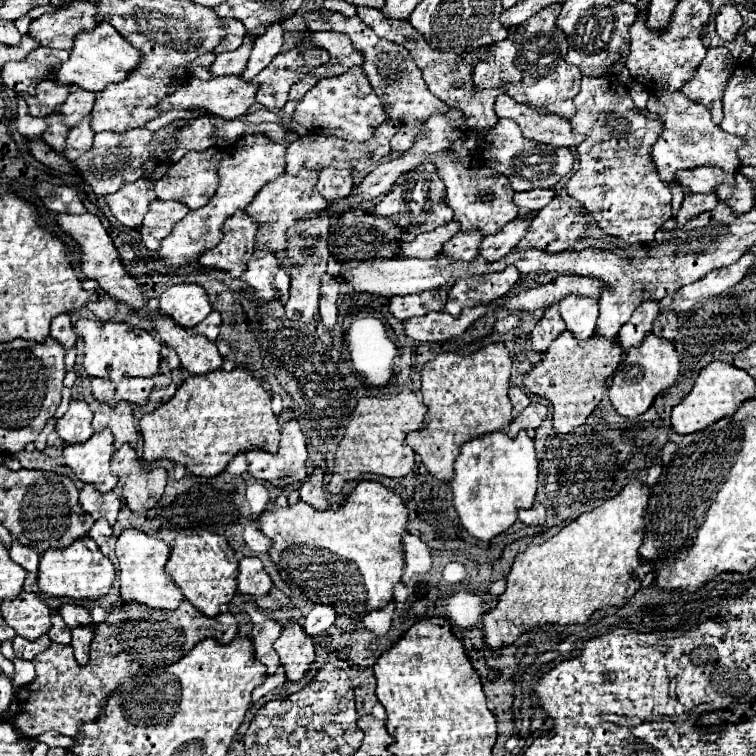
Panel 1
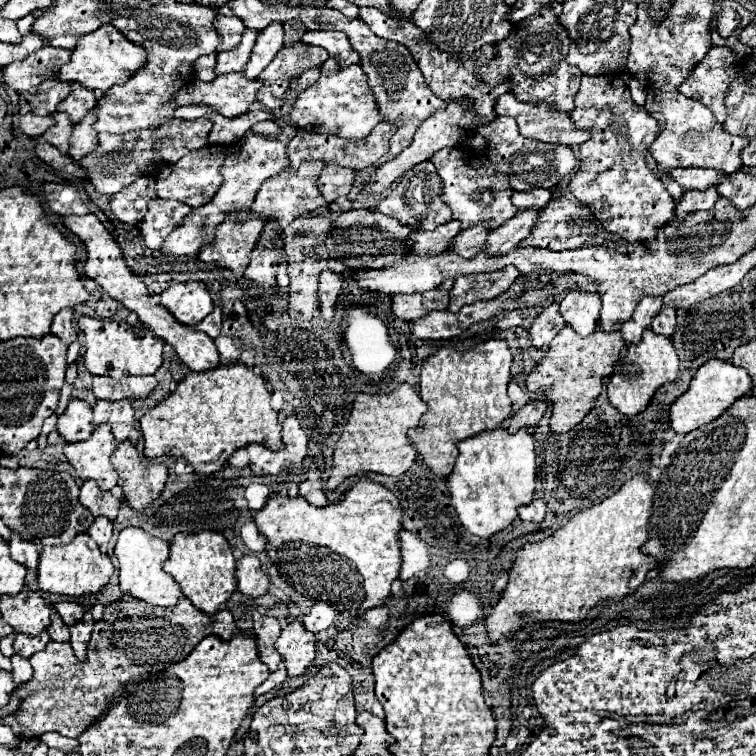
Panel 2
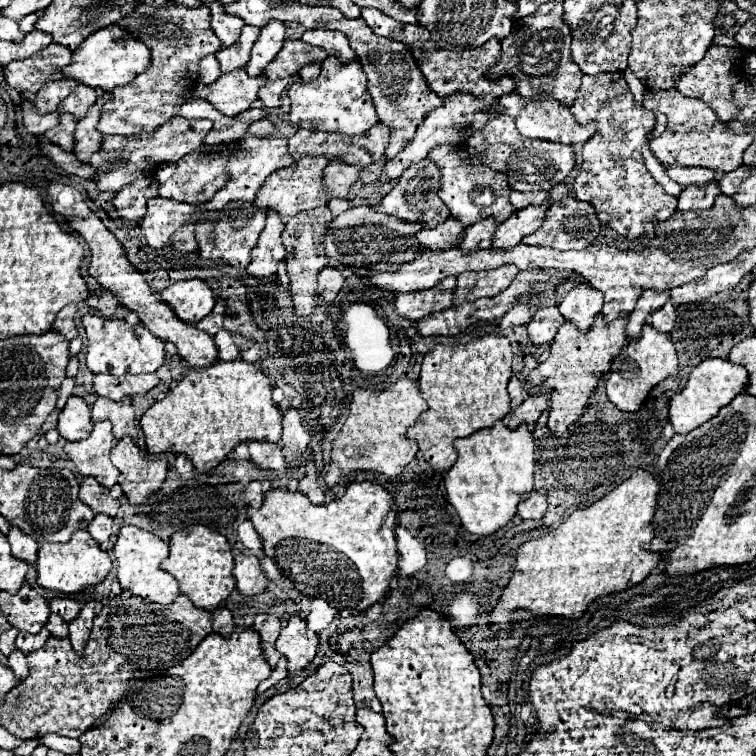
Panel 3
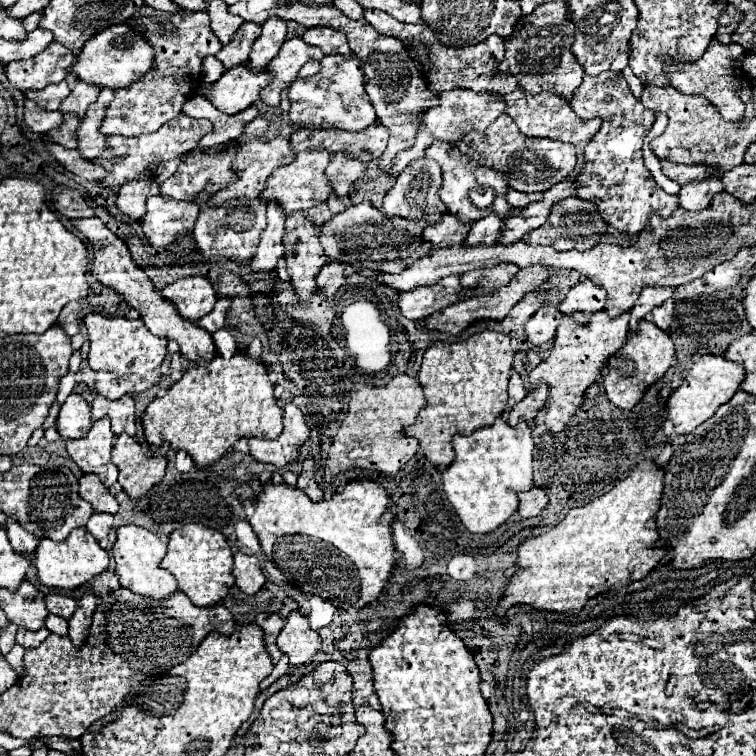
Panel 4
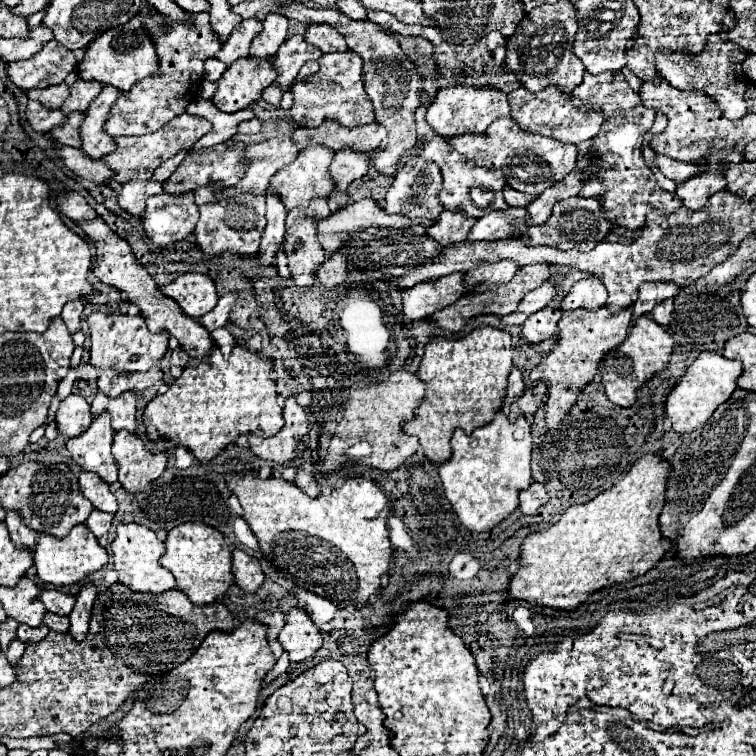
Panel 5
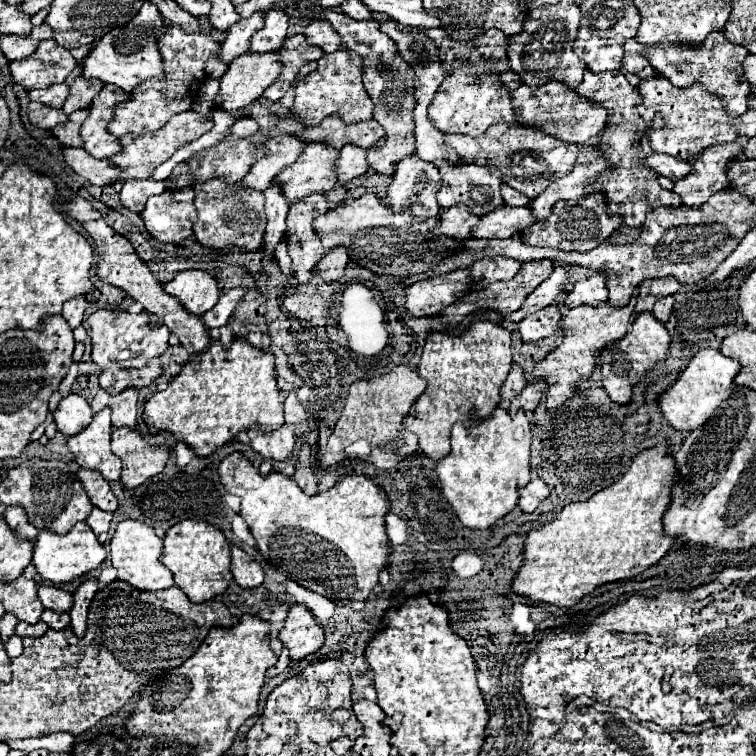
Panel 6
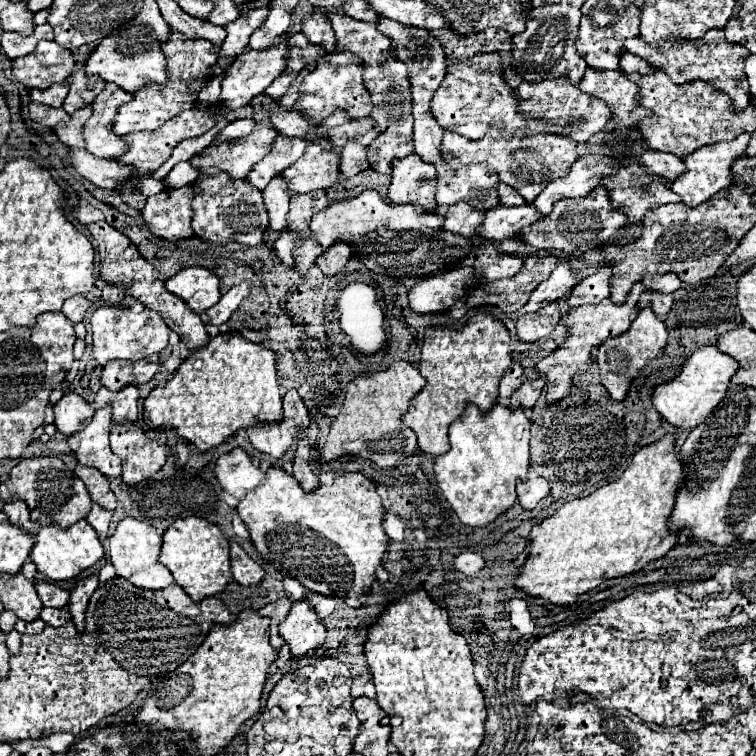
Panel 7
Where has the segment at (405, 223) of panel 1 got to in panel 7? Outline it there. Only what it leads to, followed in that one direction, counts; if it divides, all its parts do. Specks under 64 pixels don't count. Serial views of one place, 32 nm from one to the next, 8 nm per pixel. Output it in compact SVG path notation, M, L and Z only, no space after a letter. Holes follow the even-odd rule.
M416 152L394 160L388 200L392 204L414 204L416 212L436 212L436 168L424 162Z

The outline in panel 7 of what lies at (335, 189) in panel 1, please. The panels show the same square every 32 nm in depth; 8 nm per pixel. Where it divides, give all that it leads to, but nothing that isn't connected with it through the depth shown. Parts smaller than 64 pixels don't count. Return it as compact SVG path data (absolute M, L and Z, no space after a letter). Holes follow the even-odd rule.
M352 140L342 148L340 164L338 164L338 172L342 174L342 178L352 178L370 166L366 160L366 152L368 148L360 148L360 144L352 144Z

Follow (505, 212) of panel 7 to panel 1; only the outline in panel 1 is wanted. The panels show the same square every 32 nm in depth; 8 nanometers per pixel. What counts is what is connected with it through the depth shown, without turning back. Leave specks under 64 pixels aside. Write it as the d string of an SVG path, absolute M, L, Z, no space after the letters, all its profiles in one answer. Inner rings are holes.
M458 232L452 236L452 240L444 244L438 258L448 258L450 262L470 262L472 258L476 258L476 248L480 246L482 238L484 236L480 236L480 232Z

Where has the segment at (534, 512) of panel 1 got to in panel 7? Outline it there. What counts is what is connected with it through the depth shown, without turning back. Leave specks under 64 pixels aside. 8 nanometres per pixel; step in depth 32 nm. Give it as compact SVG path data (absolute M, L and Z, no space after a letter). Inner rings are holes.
M536 478L536 480L526 480L526 482L520 482L520 486L516 488L518 490L518 502L524 510L534 510L536 504L548 496L550 492L550 486L544 478Z

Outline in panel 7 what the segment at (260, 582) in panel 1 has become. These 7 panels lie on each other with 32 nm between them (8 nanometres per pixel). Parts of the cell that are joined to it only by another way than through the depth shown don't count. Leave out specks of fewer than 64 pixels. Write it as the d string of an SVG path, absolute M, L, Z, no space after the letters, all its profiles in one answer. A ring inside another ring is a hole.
M230 542L230 566L234 580L242 586L256 586L264 578L264 570L236 542Z

